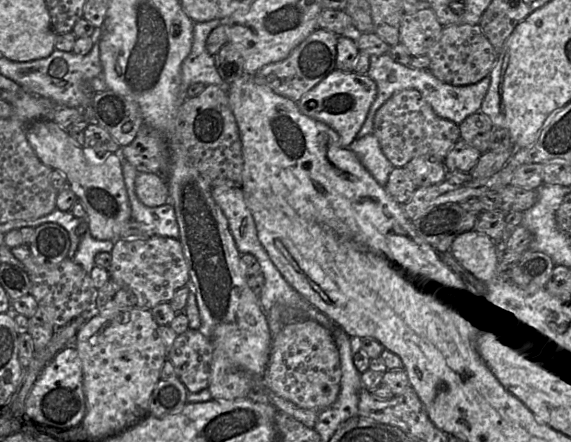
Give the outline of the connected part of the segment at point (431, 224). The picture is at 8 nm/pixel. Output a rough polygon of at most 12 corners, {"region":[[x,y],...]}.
{"region":[[447,202],[412,220],[440,255],[474,229],[477,214]]}

